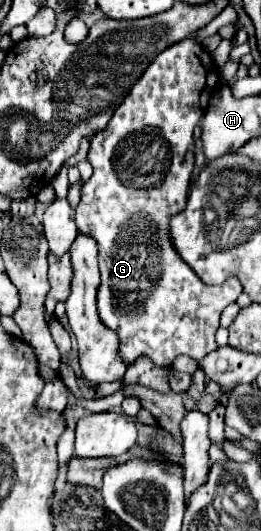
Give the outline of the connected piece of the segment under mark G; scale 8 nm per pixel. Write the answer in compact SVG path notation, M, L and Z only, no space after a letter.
M183 39L181 43L175 43L171 45L167 51L163 51L159 57L155 57L155 61L147 67L147 71L143 73L143 77L133 85L133 89L129 91L129 95L123 99L123 103L117 107L117 111L113 113L109 125L97 133L93 139L91 139L91 147L89 147L89 163L93 165L95 173L89 181L85 181L83 185L83 195L81 195L81 203L77 205L75 209L75 221L77 221L77 227L81 233L87 233L91 235L93 239L97 239L99 243L99 269L101 269L101 285L99 285L99 299L97 299L97 305L99 305L99 317L103 319L103 323L117 331L119 337L121 337L121 355L123 359L131 365L139 355L149 355L149 359L159 365L159 367L169 367L173 363L173 359L177 355L189 355L191 359L195 361L201 361L207 353L215 351L217 349L217 343L215 343L215 331L219 329L219 315L221 311L235 303L237 297L243 293L243 285L239 283L239 279L235 279L231 275L231 279L227 279L225 283L221 285L205 285L189 267L187 263L183 263L183 259L177 255L177 251L173 249L171 245L171 239L167 235L167 215L173 215L177 211L181 211L187 203L187 191L189 191L189 183L191 183L191 171L193 171L193 163L195 163L195 143L193 143L193 129L195 125L201 121L207 105L209 105L209 99L211 99L211 93L215 89L215 85L219 83L219 69L215 67L211 55L207 55L207 51L203 49L201 43L193 41L193 39Z

